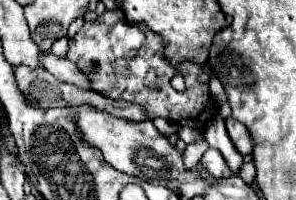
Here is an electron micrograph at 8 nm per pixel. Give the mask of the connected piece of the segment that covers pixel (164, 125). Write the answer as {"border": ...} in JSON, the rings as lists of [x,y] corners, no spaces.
{"border":[[[155,118],[155,120],[153,120],[153,126],[155,126],[161,134],[165,134],[165,136],[175,134],[177,128],[179,128],[175,122],[169,122],[169,120],[165,120],[165,118]]]}

